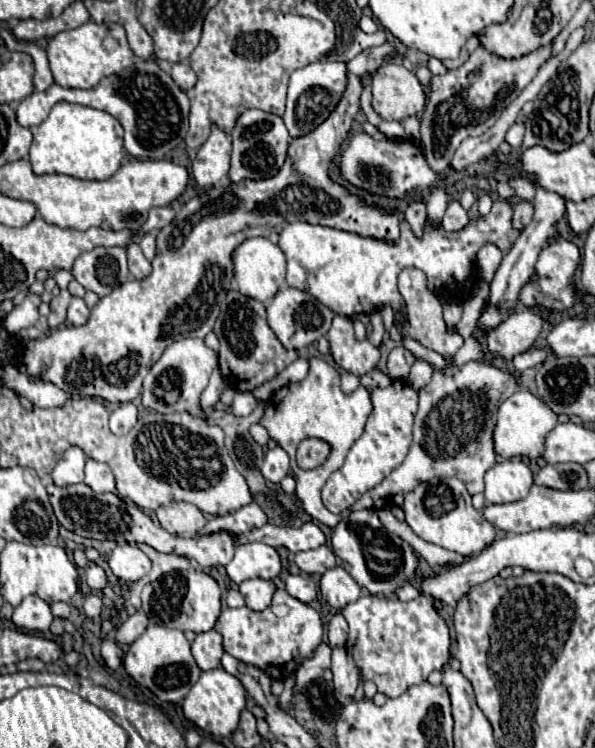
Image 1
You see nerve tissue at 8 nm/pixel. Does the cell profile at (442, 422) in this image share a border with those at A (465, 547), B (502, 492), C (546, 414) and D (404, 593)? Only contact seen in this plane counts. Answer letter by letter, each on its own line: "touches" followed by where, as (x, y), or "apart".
A: touches (443, 476)
B: touches (484, 475)
C: touches (496, 422)
D: apart

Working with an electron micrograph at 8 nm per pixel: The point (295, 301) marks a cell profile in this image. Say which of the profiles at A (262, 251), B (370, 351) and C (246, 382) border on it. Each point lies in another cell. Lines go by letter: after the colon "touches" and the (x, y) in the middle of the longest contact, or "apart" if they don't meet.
A: touches (275, 293)
B: touches (330, 325)
C: touches (272, 329)

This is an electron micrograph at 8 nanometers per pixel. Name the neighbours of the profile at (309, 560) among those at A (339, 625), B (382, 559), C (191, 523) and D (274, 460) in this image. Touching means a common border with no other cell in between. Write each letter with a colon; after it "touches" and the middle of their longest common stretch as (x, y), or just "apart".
A: apart
B: touches (334, 555)
C: apart
D: apart

